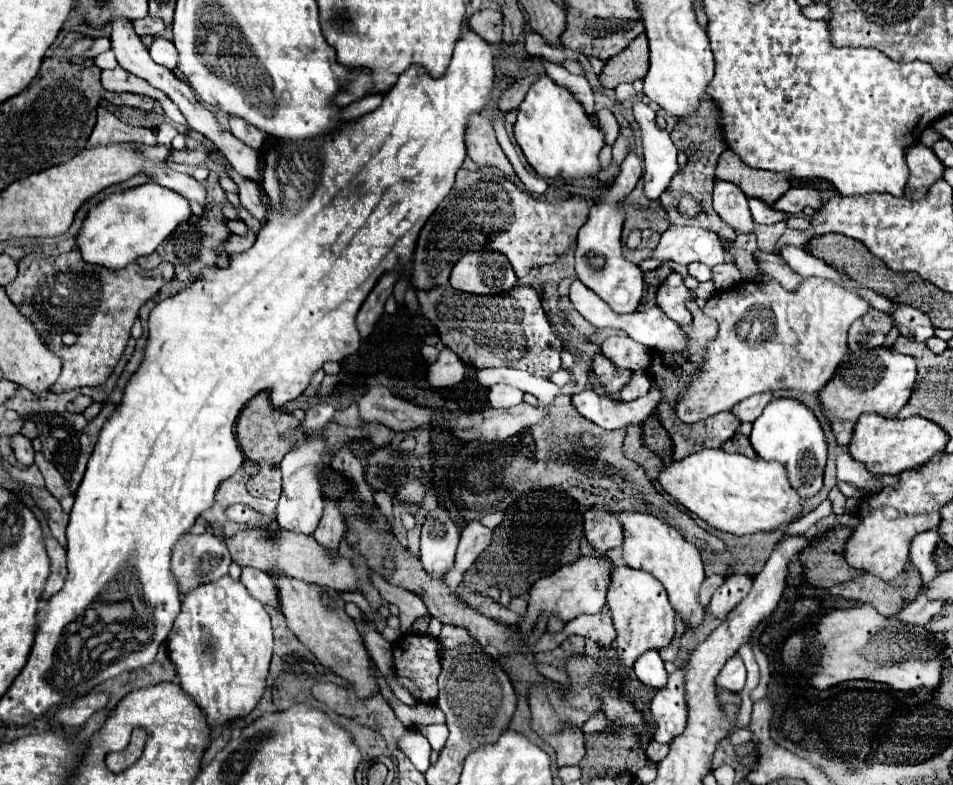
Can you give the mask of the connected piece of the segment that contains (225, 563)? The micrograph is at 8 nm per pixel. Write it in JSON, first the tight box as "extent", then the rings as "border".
{"extent":[172,534,230,594],"border":[[[186,534],[182,536],[176,546],[172,548],[172,574],[174,580],[178,582],[180,594],[186,594],[202,584],[208,582],[216,582],[220,576],[228,574],[228,566],[230,566],[230,552],[228,548],[224,548],[224,540],[214,536],[214,534],[202,534],[202,536],[194,536],[194,534]]]}

